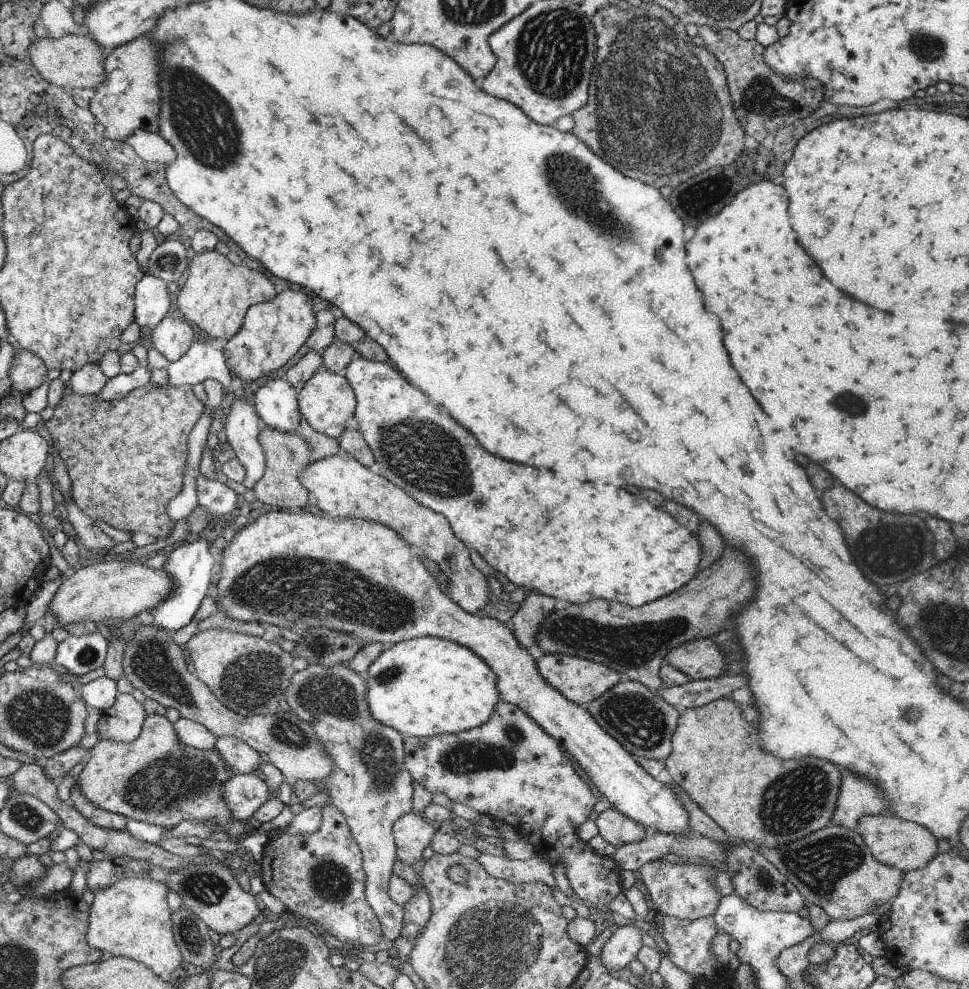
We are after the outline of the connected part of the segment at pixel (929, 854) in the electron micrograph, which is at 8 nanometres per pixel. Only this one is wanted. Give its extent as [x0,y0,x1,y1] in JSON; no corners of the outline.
[857,814,937,872]

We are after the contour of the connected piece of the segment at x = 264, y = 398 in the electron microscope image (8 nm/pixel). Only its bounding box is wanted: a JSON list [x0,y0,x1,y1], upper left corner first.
[253,378,299,432]

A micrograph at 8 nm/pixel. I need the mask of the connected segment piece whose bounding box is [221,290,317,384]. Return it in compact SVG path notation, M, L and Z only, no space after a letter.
M283 290L281 294L275 294L273 300L255 304L245 312L241 330L221 346L227 368L233 370L243 380L243 384L255 382L263 374L269 374L271 370L275 372L293 354L297 354L299 346L307 342L315 326L317 314L313 314L311 298L301 290Z

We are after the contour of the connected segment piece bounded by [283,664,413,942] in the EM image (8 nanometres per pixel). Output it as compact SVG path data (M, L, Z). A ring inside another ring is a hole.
M313 664L307 666L303 672L297 672L291 678L291 684L287 686L287 692L283 696L283 706L289 706L289 710L301 720L313 726L315 734L319 736L323 750L333 760L333 774L327 778L327 796L329 804L335 806L343 816L347 826L351 828L351 834L363 854L363 872L365 872L365 900L375 912L385 942L391 942L399 936L403 930L403 908L397 906L387 890L389 880L393 878L391 866L397 860L397 848L393 840L393 824L411 812L411 774L403 766L403 736L401 732L377 722L367 706L367 684L365 678L353 672L347 666L335 666L329 670L323 670L321 666Z

